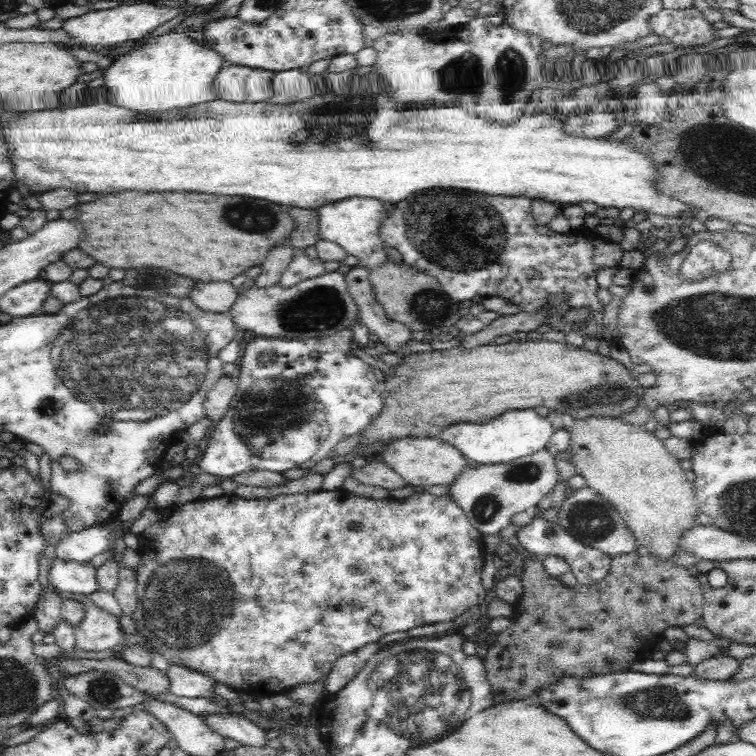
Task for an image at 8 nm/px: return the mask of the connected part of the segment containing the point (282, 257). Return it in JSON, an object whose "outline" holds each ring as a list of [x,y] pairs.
{"outline":[[[278,243],[270,248],[260,264],[262,270],[258,275],[258,280],[255,280],[255,284],[258,287],[268,288],[270,285],[280,283],[281,276],[286,272],[295,253],[286,243]]]}

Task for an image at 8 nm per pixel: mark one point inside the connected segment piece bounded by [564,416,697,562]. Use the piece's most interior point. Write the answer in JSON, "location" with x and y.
{"location":[628,466]}

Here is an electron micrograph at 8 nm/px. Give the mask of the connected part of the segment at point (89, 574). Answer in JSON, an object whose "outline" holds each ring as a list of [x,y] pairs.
{"outline":[[[54,557],[46,580],[53,590],[90,594],[96,588],[95,572],[96,569],[88,563],[61,560]]]}

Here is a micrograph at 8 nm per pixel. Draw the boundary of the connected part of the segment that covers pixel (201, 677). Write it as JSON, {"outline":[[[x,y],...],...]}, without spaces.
{"outline":[[[169,666],[166,677],[170,679],[172,699],[202,698],[208,701],[218,700],[216,686],[218,681],[208,673],[182,666]]]}

